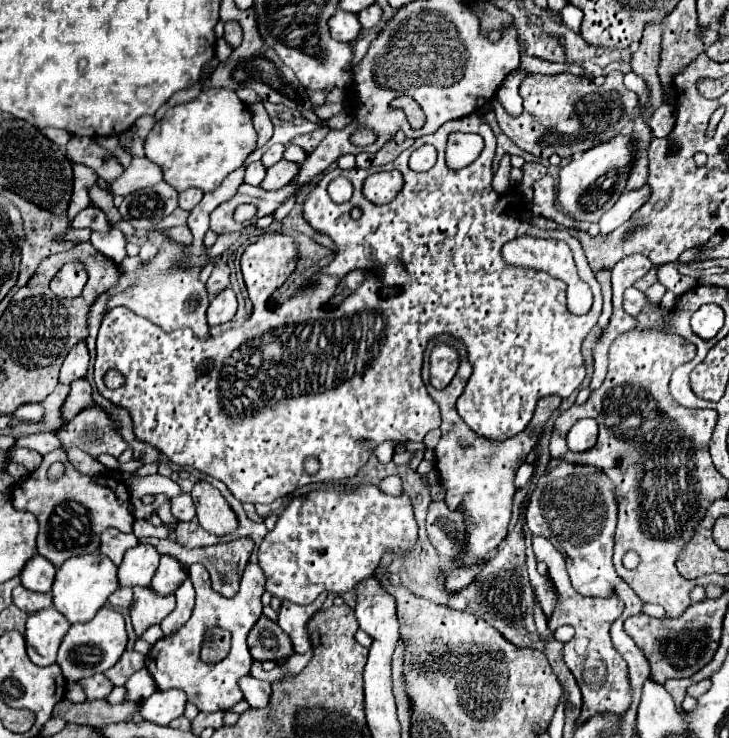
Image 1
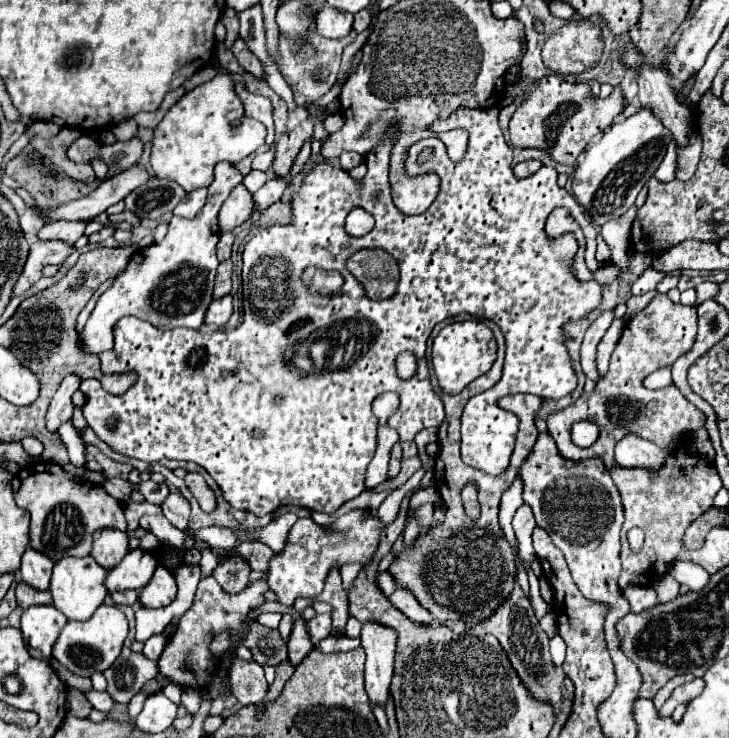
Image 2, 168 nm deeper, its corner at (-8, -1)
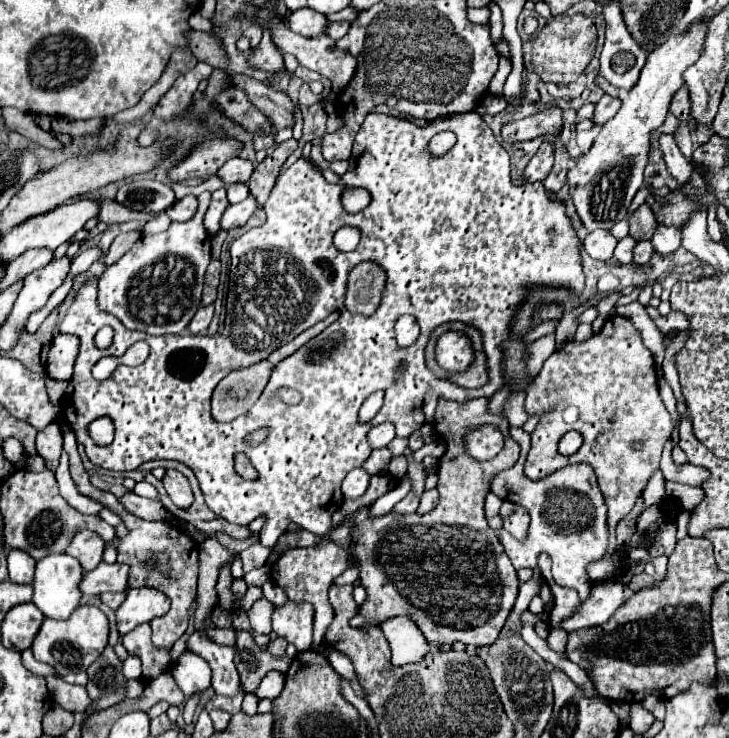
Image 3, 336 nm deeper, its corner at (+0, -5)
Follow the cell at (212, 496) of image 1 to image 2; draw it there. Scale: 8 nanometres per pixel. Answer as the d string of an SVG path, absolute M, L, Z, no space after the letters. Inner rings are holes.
M188 472L186 476L184 476L184 482L186 482L186 486L188 486L188 490L194 494L194 498L198 500L198 504L200 504L200 508L204 510L204 512L214 512L214 508L216 508L216 498L214 498L214 492L208 488L208 484L204 482L204 478L200 476L200 474L196 474L196 472Z

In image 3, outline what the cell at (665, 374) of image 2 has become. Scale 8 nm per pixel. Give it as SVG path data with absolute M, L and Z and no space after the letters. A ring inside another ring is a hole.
M672 440L664 445L662 452L662 462L660 468L664 472L664 478L670 482L680 482L680 484L688 484L688 486L702 486L704 480L708 480L708 470L700 468L700 466L692 466L690 462L686 464L676 464L672 462Z

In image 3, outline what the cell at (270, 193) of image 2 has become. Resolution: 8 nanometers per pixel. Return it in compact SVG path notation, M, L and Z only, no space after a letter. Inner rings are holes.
M248 196L240 204L228 206L226 214L222 216L222 228L230 230L230 228L236 228L236 226L244 226L248 222L248 218L254 214L256 208L258 208L258 202L252 196Z

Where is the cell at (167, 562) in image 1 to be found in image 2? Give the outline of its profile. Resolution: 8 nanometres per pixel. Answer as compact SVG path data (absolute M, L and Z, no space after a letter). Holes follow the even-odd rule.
M158 566L150 582L140 590L138 602L144 608L162 608L176 598L176 580L164 566Z

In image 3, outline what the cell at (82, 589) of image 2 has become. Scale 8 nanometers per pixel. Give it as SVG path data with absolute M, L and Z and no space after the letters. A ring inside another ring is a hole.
M50 554L48 558L42 558L36 564L36 574L34 574L34 598L32 602L44 612L46 618L54 618L54 620L66 620L70 618L70 614L78 608L80 600L82 600L82 590L80 590L80 582L82 582L84 570L78 564L76 558L68 556L68 554Z

